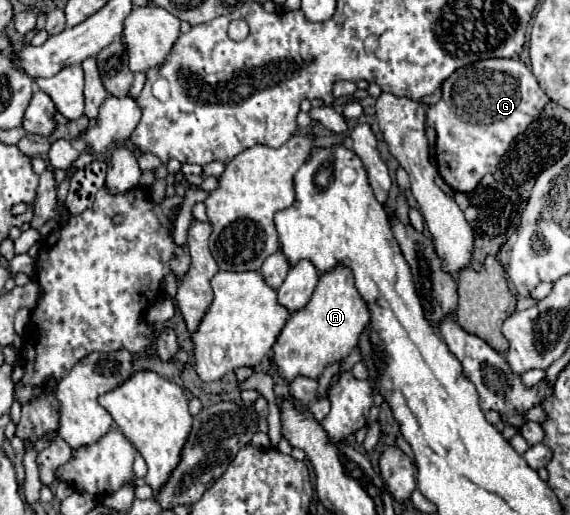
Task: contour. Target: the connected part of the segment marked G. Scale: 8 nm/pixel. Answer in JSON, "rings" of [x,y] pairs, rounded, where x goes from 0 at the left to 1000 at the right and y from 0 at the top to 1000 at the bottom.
{"rings":[[[858,113],[840,117],[826,128],[798,136],[777,159],[777,186],[767,202],[760,202],[749,217],[749,241],[767,256],[763,303],[767,303],[767,330],[774,346],[798,369],[798,373],[826,373],[851,338],[865,338],[896,283],[896,276],[935,237],[949,225],[956,202],[963,202],[963,186],[946,171],[935,140],[928,128],[907,113]]]}

